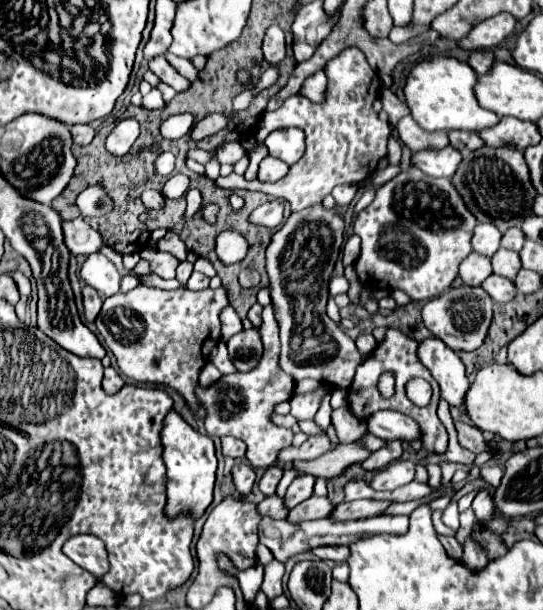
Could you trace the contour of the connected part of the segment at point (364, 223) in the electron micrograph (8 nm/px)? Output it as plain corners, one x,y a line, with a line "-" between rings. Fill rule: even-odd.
419,168
401,172
377,190
373,204
361,210
355,220
355,234
361,236
361,254
355,262
361,286
369,290
403,290
413,300
429,300
443,294
457,278
461,260
473,252
471,236
475,226
477,218
465,208
465,202
449,178
433,178

